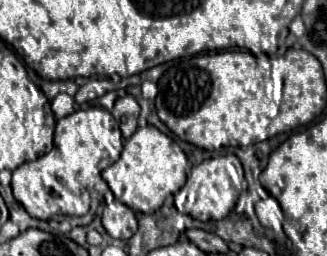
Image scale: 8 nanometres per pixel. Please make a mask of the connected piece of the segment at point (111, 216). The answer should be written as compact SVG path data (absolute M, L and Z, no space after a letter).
M112 200L110 204L106 204L102 212L102 224L110 236L120 240L128 240L138 230L136 214L120 200Z

